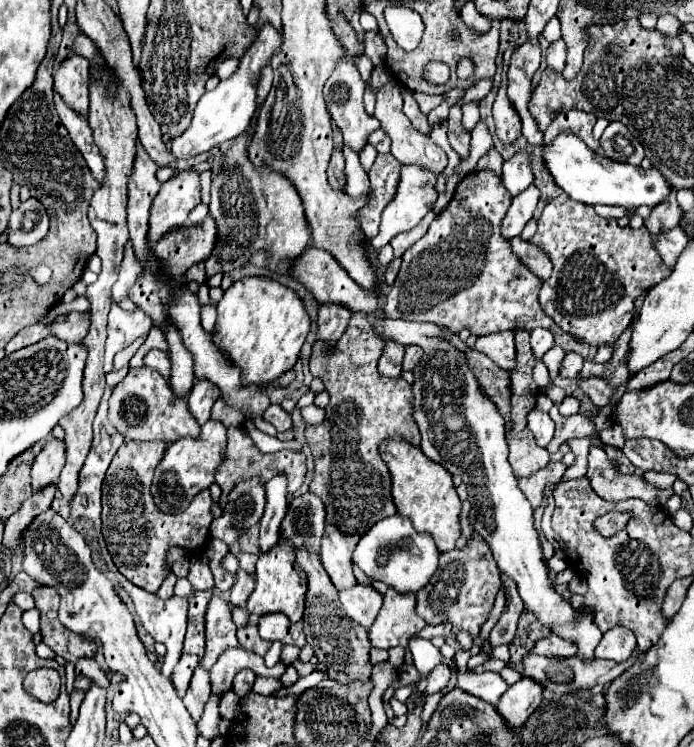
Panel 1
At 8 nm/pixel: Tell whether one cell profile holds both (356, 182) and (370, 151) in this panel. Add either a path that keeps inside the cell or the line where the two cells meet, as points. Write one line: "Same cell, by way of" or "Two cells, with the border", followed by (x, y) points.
Two cells, with the border (359, 155), (360, 162), (362, 166), (364, 166), (365, 171), (368, 173)

